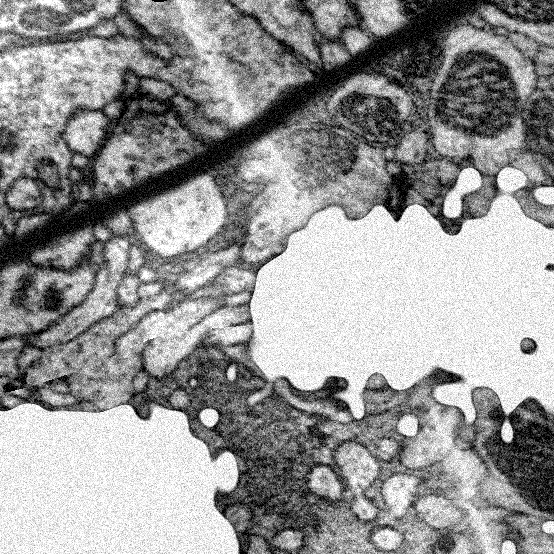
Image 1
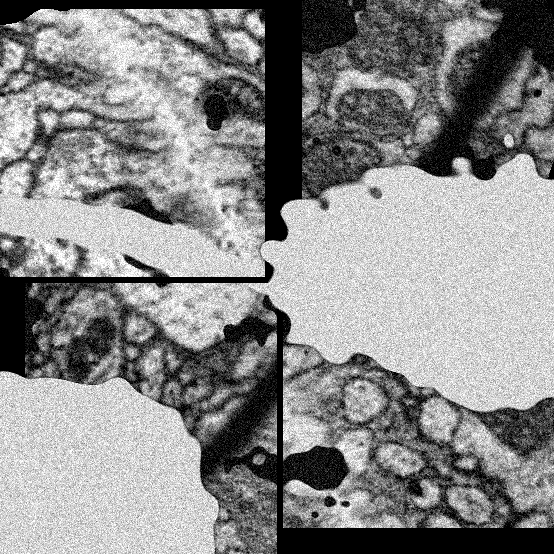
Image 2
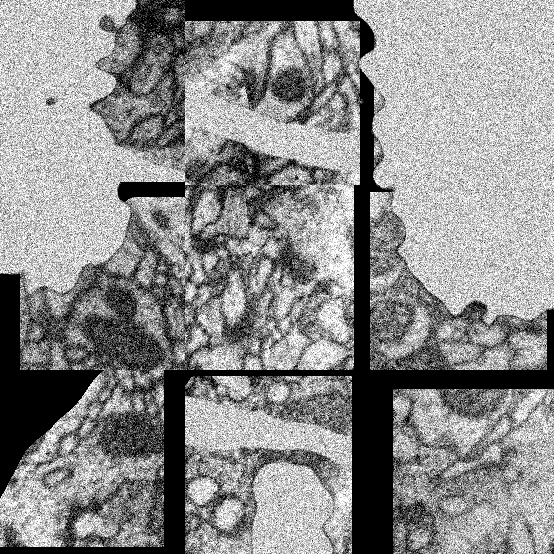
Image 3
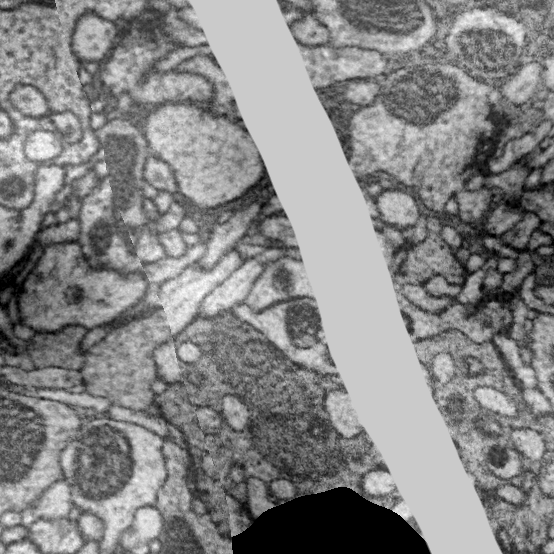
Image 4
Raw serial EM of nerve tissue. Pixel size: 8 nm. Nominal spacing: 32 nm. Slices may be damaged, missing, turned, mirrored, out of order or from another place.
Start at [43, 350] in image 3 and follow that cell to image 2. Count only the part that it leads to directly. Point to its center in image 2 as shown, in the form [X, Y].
[173, 393]

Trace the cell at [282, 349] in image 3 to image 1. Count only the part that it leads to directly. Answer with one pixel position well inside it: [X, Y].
[450, 173]

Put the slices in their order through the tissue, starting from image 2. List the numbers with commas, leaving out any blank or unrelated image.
2, 1, 4, 3

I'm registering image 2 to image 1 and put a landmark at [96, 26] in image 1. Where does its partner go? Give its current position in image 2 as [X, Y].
[7, 81]

